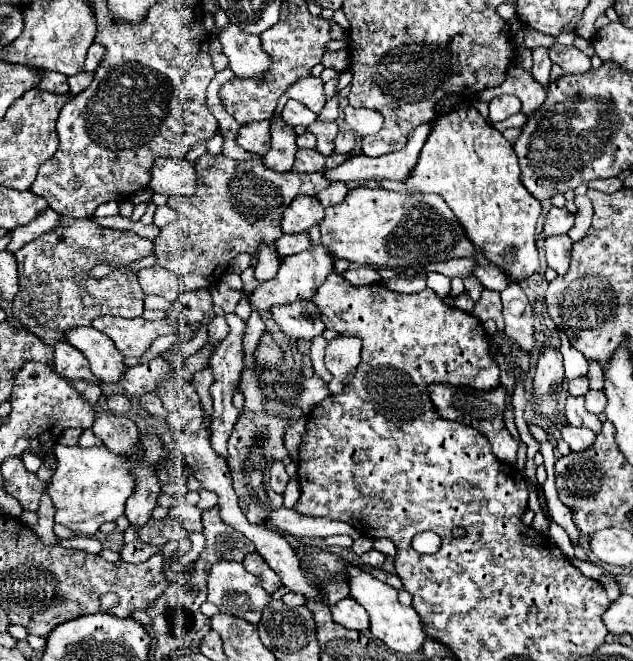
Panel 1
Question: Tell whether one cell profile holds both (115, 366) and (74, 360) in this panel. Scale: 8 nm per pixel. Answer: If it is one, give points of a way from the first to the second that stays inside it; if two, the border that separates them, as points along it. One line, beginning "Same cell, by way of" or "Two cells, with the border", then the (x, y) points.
Two cells, with the border (66, 341), (71, 346), (78, 348), (87, 357), (88, 367), (91, 367), (92, 375), (95, 375), (96, 379), (99, 379), (102, 383)

